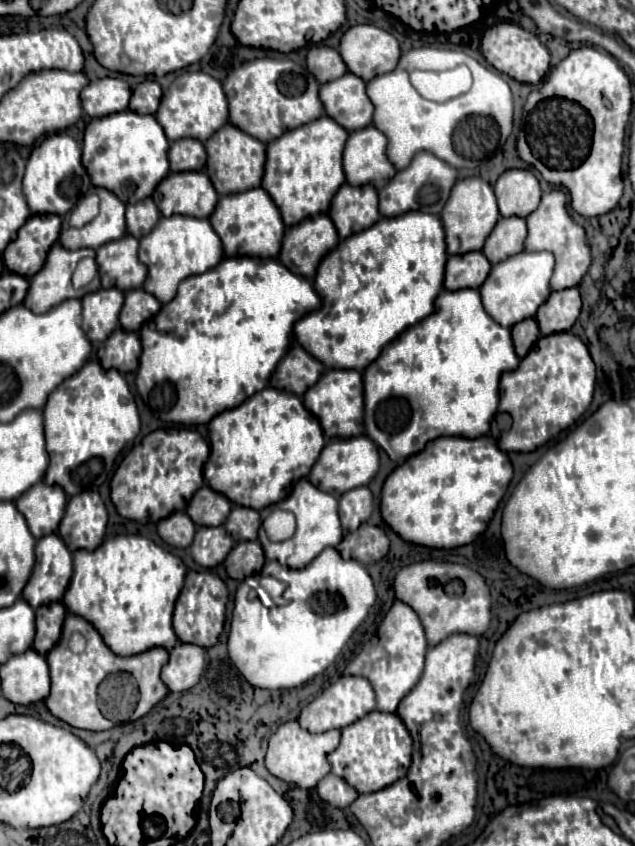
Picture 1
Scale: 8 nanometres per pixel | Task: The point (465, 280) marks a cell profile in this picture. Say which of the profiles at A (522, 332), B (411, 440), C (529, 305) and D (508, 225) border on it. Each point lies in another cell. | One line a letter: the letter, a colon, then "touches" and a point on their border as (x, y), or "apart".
A: apart
B: touches (459, 289)
C: touches (486, 278)
D: touches (486, 257)

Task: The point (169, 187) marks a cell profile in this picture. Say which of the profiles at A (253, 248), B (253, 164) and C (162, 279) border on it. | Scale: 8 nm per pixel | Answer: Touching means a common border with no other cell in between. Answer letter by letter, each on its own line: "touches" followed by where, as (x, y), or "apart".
A: touches (215, 207)
B: touches (211, 182)
C: touches (185, 214)

